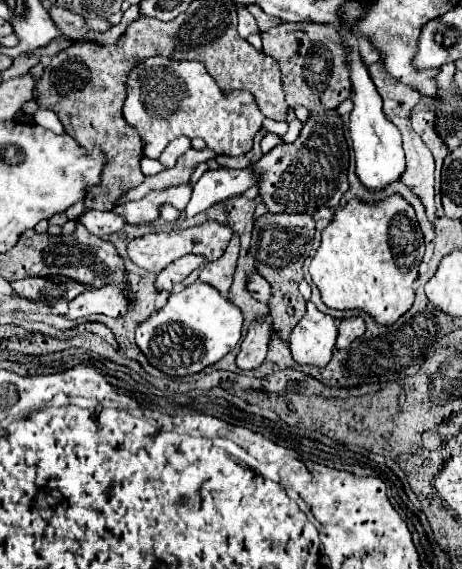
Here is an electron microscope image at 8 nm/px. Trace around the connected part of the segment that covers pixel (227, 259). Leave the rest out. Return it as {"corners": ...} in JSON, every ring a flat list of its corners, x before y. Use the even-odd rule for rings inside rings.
{"corners":[[233,233,233,239,231,239,227,251,217,261,205,263,199,279,207,281,209,285,215,285,219,291,223,291,227,295,229,287,233,283,233,273,235,273,237,259,239,259,239,235]]}

